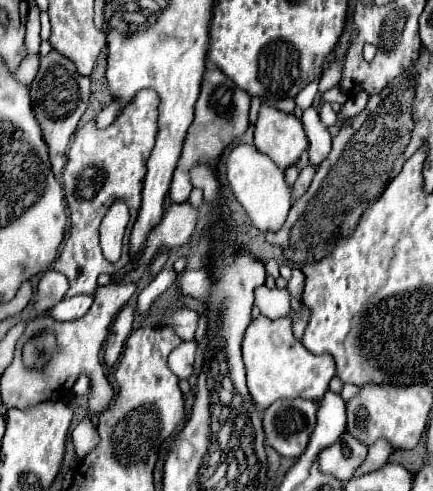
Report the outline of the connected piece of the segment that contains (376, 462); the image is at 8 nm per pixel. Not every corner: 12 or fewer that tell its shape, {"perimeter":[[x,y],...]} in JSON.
{"perimeter":[[385,440],[369,446],[357,474],[369,474],[387,464],[393,448]]}

